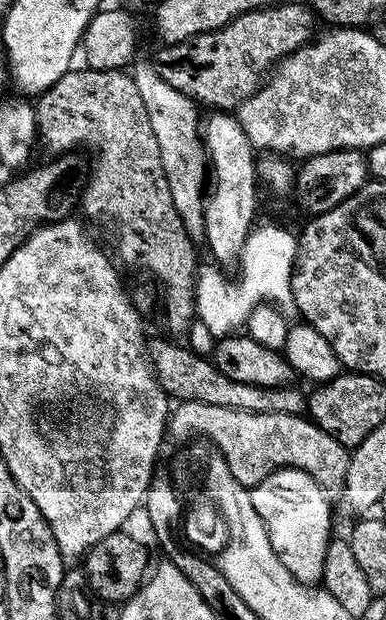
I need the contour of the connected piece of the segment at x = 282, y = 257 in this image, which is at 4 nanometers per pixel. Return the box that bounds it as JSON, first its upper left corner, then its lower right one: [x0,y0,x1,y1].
[195,225,298,335]

